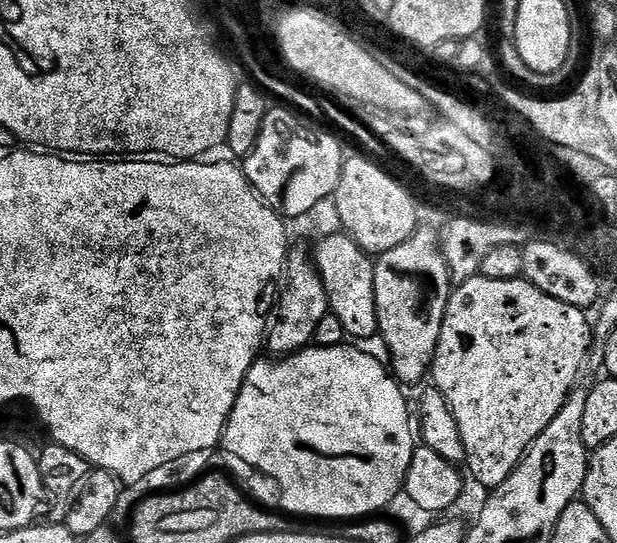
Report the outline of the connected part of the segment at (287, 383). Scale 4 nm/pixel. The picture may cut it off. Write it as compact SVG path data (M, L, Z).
M345 342L325 348L301 348L299 352L277 360L257 359L246 374L228 415L222 448L242 463L257 468L262 475L269 476L280 487L279 507L293 517L317 520L368 518L383 513L380 511L396 495L401 495L412 455L418 447L414 420L408 417L405 389L395 375L360 348L363 347Z

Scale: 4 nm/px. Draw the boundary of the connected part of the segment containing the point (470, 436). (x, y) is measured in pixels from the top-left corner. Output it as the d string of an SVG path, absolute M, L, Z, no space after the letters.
M477 274L466 282L456 284L451 289L448 305L444 307L444 321L436 343L436 356L432 360L430 380L442 394L442 398L446 398L446 402L454 414L454 422L458 422L458 434L462 434L462 446L466 446L464 464L466 472L468 468L467 475L469 477L472 475L484 487L484 490L502 486L502 482L506 482L506 478L510 478L510 474L519 466L522 457L528 453L528 447L536 441L538 434L542 434L542 430L546 430L546 426L550 426L550 422L554 422L558 410L562 410L566 398L573 388L577 387L579 380L576 379L580 376L580 367L583 366L584 359L588 356L588 347L591 346L592 340L594 341L594 328L591 323L588 325L588 315L589 313L585 309L575 308L572 305L567 305L566 302L550 297L523 278L495 280Z

